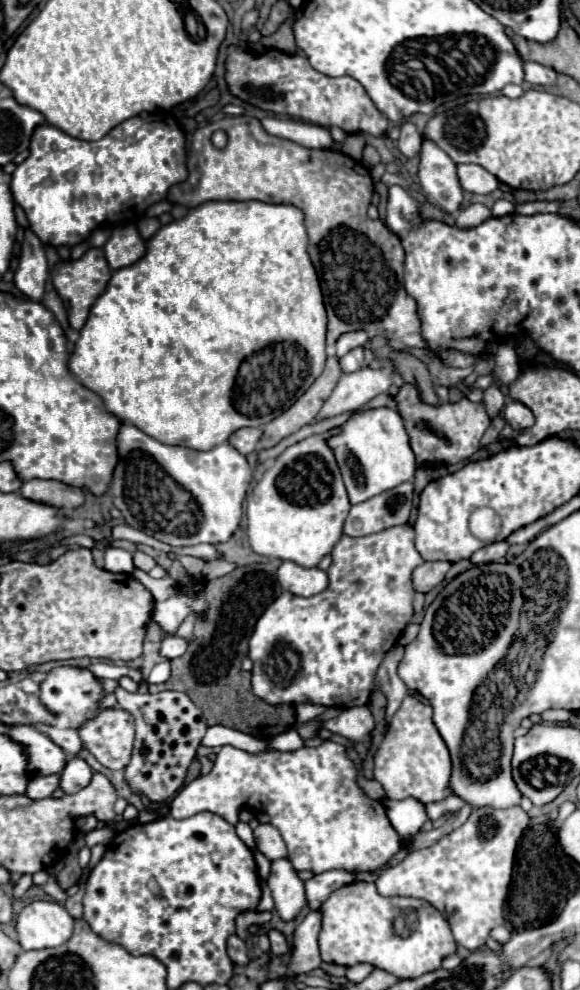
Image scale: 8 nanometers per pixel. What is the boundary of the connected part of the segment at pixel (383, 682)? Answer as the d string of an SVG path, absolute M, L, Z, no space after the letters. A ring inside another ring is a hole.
M393 645L387 653L385 659L381 661L377 673L375 673L375 681L373 681L373 689L375 691L383 691L387 695L387 719L393 717L393 713L399 709L403 697L407 695L407 687L401 681L401 677L397 675L397 665L403 657L403 645Z

